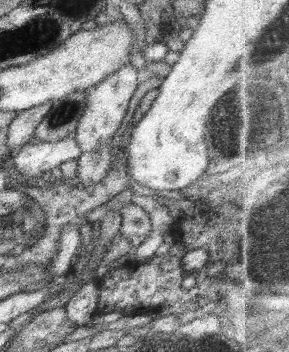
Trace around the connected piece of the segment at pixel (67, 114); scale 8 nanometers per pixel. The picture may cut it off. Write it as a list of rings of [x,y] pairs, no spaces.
[[[75,91],[52,101],[49,113],[35,128],[34,140],[56,142],[74,132],[85,110],[85,94],[87,94],[86,91]]]

